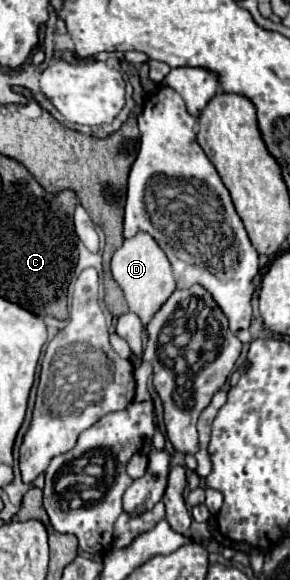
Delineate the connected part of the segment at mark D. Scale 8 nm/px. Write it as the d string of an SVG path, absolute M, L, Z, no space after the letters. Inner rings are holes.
M141 232L135 238L123 242L123 246L113 254L111 272L113 272L113 278L117 280L117 284L121 286L123 294L125 294L129 310L135 312L145 326L149 324L149 320L155 316L155 312L165 304L165 300L175 290L171 264L167 260L165 252L145 232Z

